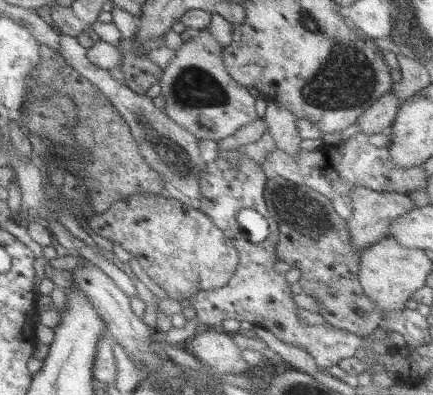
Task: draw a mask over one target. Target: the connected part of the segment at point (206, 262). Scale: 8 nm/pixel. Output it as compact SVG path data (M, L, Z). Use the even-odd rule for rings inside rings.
M130 194L102 213L87 215L87 225L96 235L130 252L141 270L166 293L181 302L197 291L222 287L238 263L236 248L200 210L171 197Z

